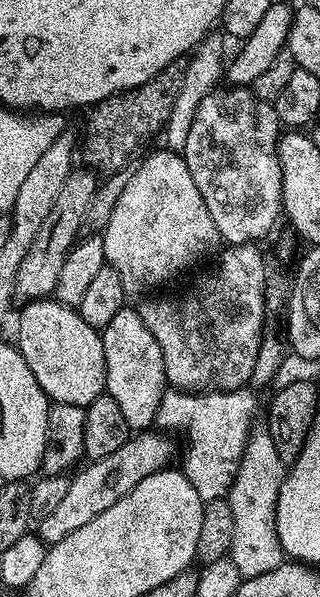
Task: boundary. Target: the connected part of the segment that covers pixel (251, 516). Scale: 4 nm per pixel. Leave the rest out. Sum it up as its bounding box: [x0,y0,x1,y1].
[228,425,287,580]

